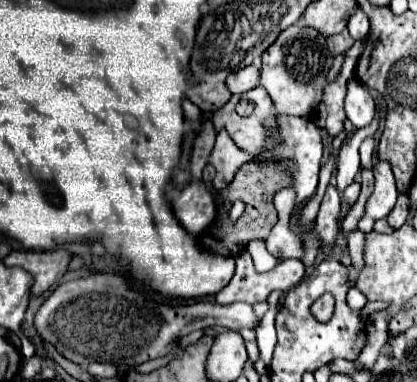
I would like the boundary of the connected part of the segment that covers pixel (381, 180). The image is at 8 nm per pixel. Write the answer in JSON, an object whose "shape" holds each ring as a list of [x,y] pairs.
{"shape":[[[378,161],[374,165],[374,191],[366,201],[364,215],[358,221],[358,229],[364,233],[373,231],[374,223],[378,219],[388,217],[388,213],[394,209],[396,197],[398,197],[398,191],[396,191],[392,169],[388,163]]]}

